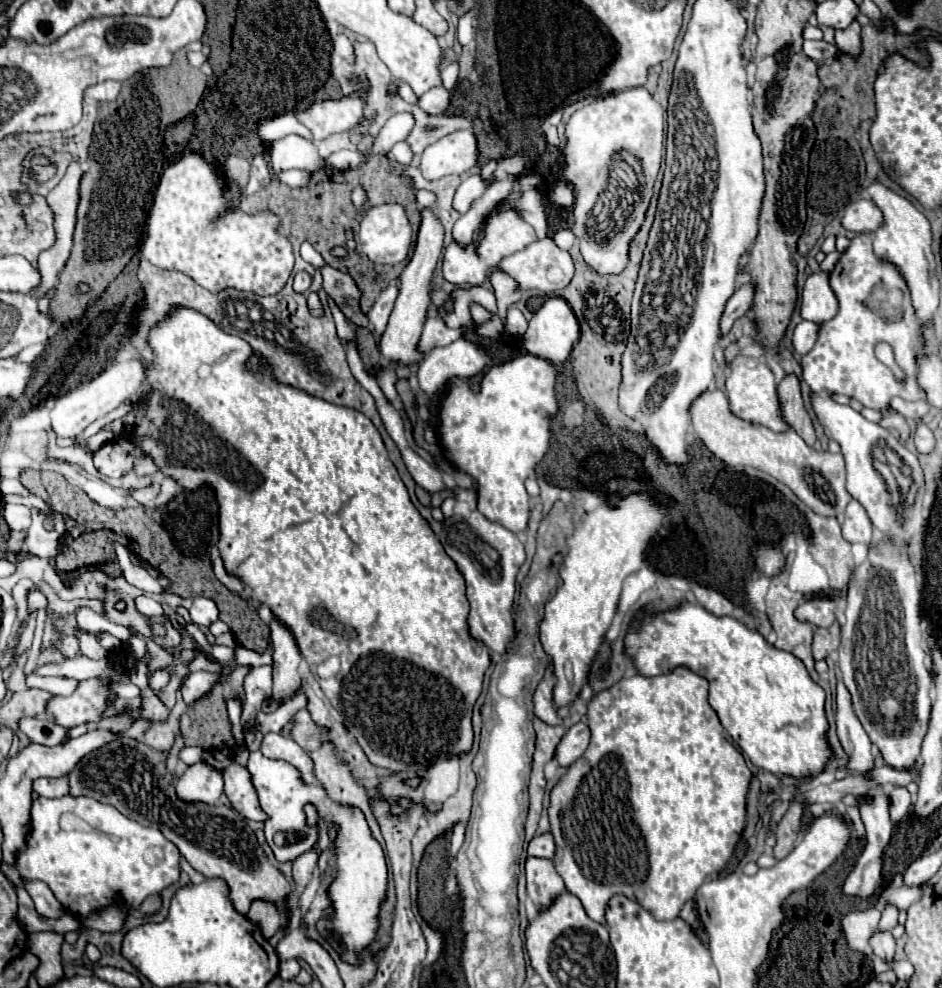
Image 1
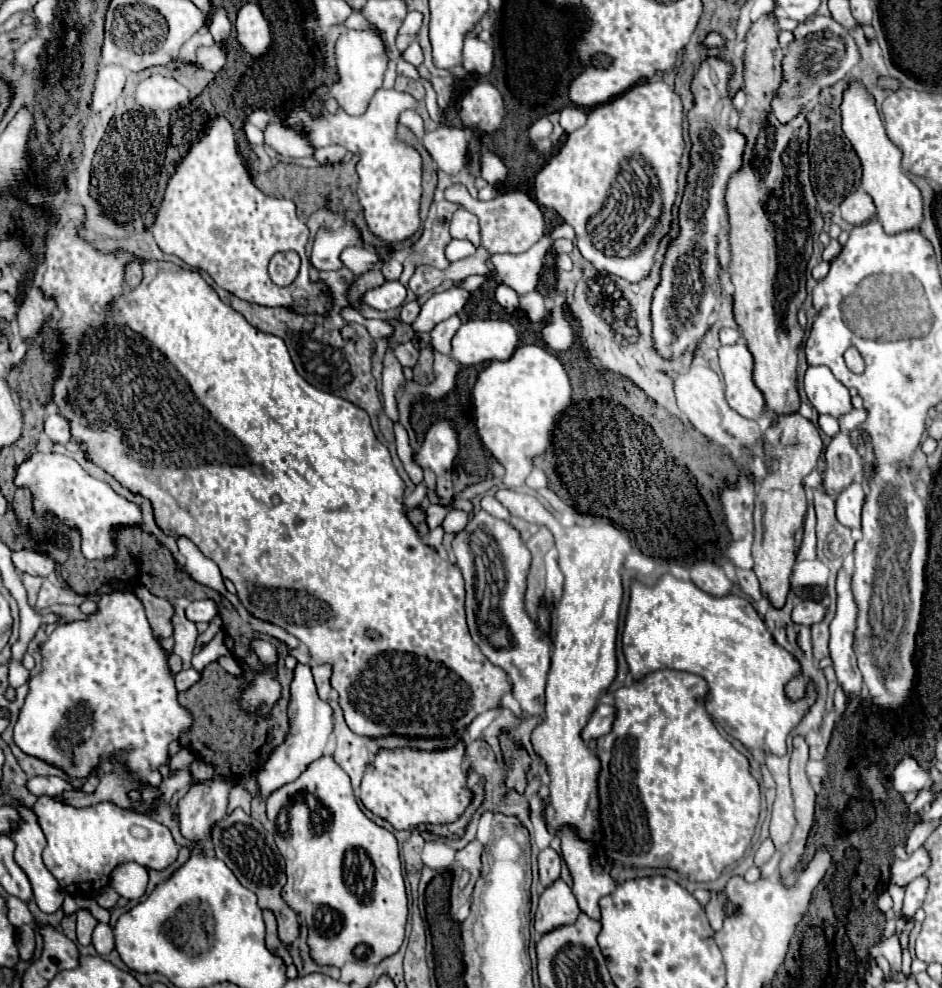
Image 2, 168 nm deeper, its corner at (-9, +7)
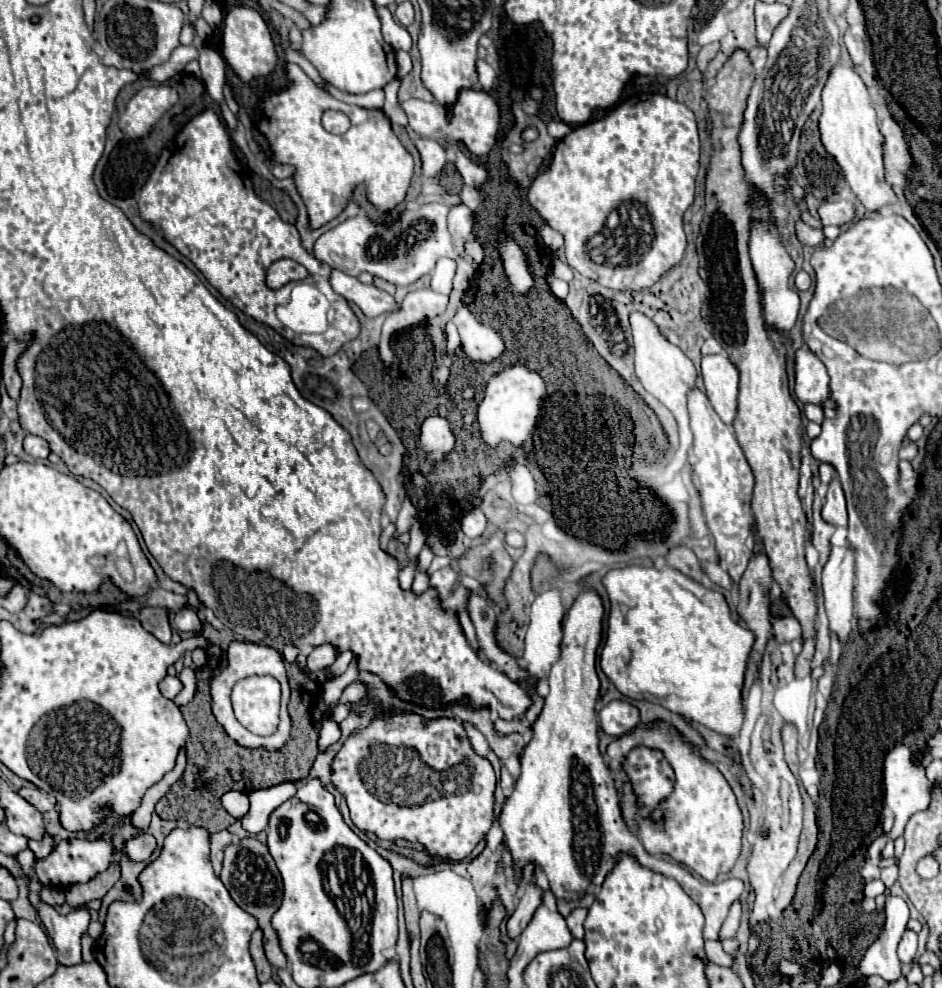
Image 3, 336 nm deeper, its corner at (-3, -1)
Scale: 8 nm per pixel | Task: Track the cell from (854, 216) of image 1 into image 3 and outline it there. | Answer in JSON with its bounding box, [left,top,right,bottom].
[820,201,856,225]

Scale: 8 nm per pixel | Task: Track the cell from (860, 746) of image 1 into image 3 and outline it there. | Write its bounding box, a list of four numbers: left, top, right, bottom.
[822,547,854,643]

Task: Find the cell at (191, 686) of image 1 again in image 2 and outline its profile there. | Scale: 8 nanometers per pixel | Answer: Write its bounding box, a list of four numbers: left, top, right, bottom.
[174,669,200,691]

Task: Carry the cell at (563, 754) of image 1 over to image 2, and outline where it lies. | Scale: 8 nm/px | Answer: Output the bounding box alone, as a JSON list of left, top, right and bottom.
[582,705,616,741]

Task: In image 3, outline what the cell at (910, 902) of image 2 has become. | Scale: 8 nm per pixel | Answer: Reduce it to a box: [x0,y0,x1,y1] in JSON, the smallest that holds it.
[898,929,918,963]

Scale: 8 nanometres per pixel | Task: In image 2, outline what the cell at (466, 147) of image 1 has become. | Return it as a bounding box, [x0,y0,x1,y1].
[422,127,466,173]

